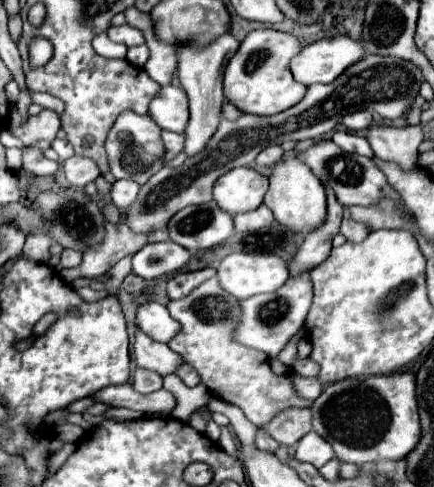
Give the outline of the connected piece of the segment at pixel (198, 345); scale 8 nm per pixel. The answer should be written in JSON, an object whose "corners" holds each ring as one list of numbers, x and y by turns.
{"corners":[[216,277,204,281,188,297,170,301,168,311,180,323,180,331,168,341,168,347,180,353,200,373,214,397,240,407,254,425,268,423,274,413,300,401,292,379,272,373,268,355,236,343,234,331,236,323,240,323,240,303,220,287]]}

